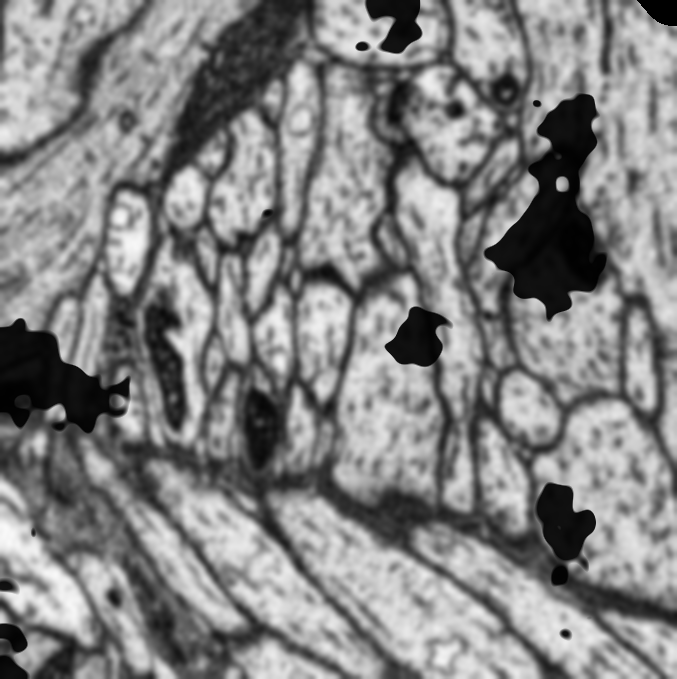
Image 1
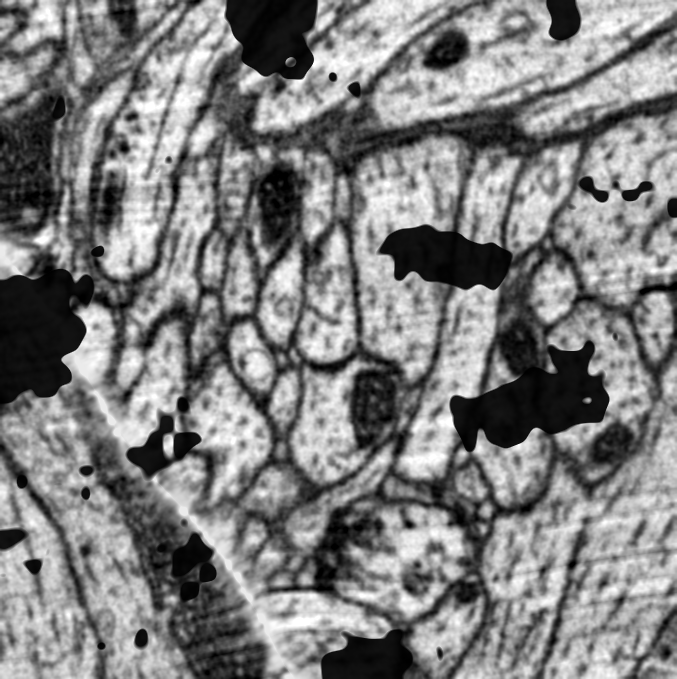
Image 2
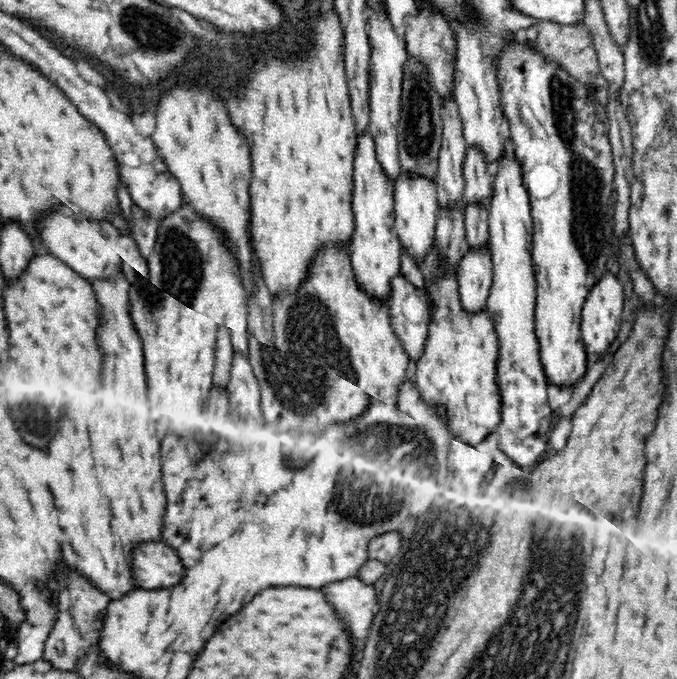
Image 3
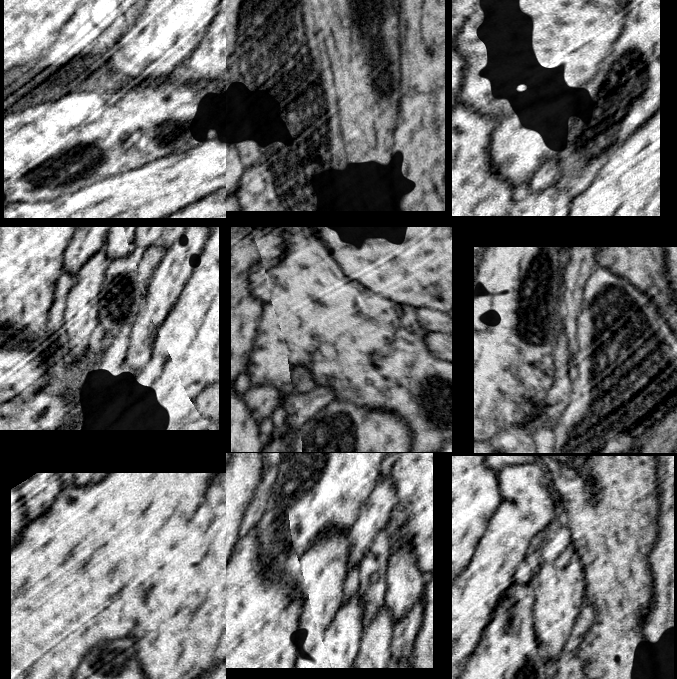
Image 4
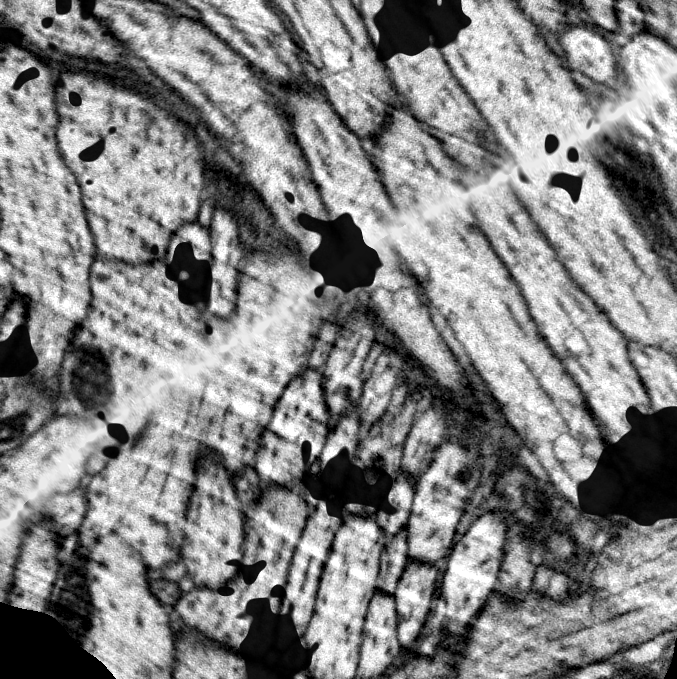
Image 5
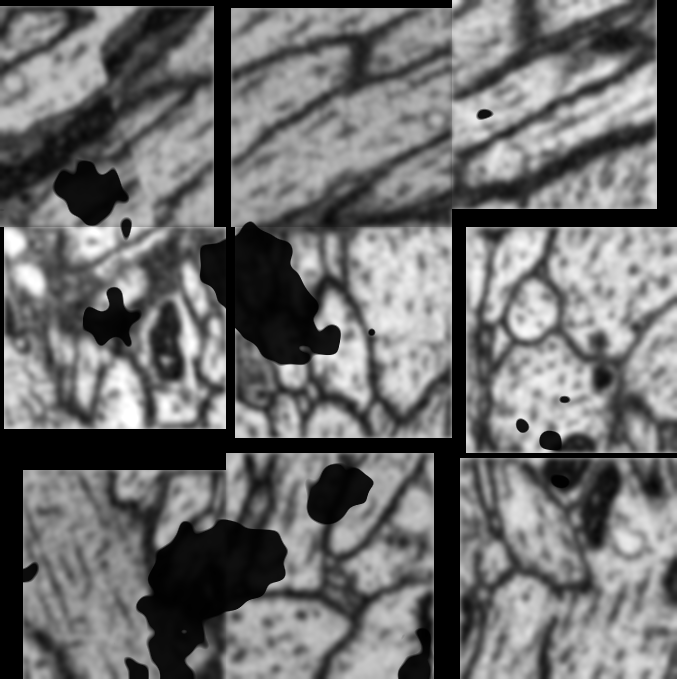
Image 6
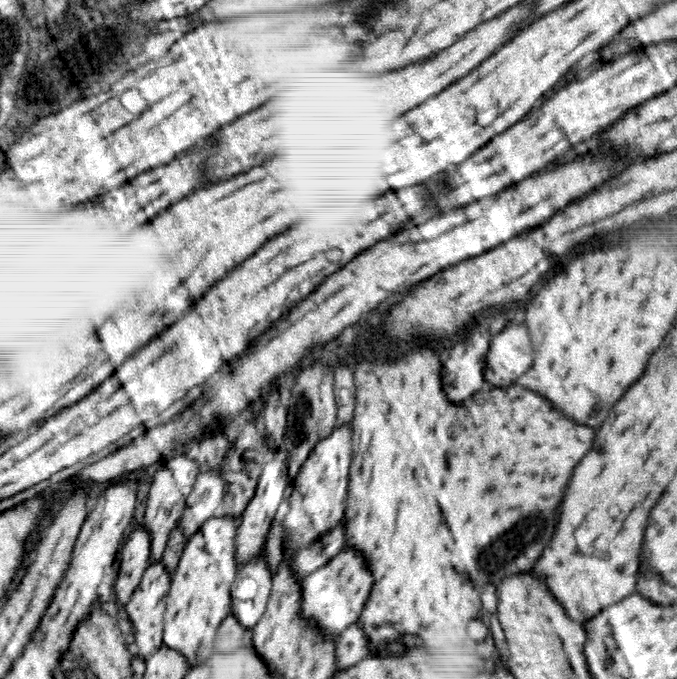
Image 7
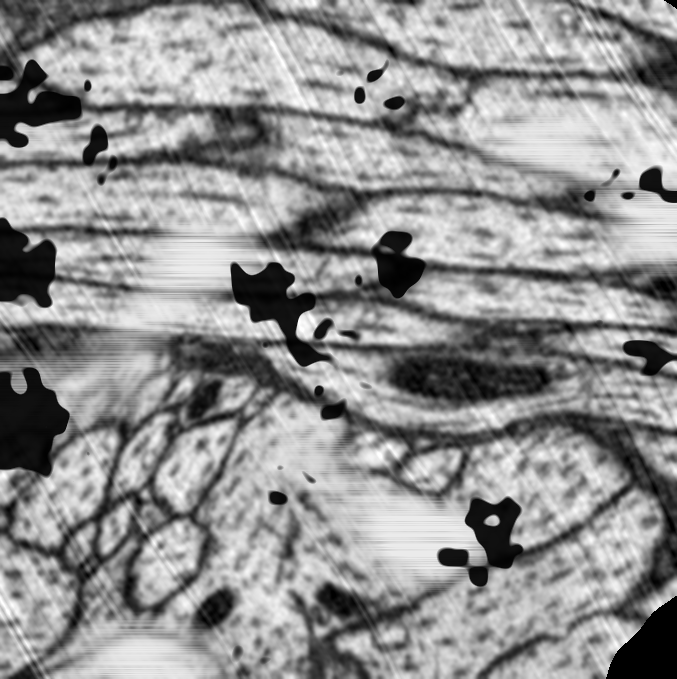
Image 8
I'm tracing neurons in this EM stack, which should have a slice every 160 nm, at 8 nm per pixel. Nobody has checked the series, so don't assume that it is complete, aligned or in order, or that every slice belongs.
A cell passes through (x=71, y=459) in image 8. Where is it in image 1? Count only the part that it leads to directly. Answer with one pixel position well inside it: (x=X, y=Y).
(x=246, y=193)

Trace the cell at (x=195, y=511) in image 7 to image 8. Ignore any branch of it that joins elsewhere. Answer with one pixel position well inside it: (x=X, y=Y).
(x=89, y=414)

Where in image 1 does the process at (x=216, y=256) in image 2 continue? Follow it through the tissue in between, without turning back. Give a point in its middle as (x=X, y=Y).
(x=215, y=360)

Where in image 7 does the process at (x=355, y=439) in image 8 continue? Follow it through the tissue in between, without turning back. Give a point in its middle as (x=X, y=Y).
(x=464, y=373)

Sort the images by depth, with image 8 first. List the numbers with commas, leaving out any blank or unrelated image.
8, 7, 5, 6, 1, 2, 4, 3

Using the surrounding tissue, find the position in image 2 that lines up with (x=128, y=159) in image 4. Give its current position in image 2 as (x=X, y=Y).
(x=486, y=14)

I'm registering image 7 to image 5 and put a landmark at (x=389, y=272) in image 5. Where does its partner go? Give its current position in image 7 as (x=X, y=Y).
(x=303, y=243)

